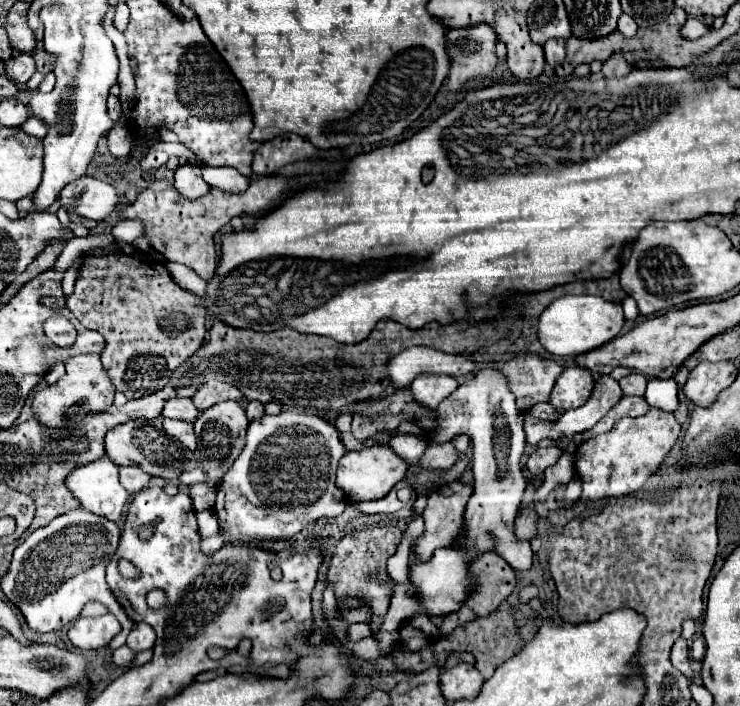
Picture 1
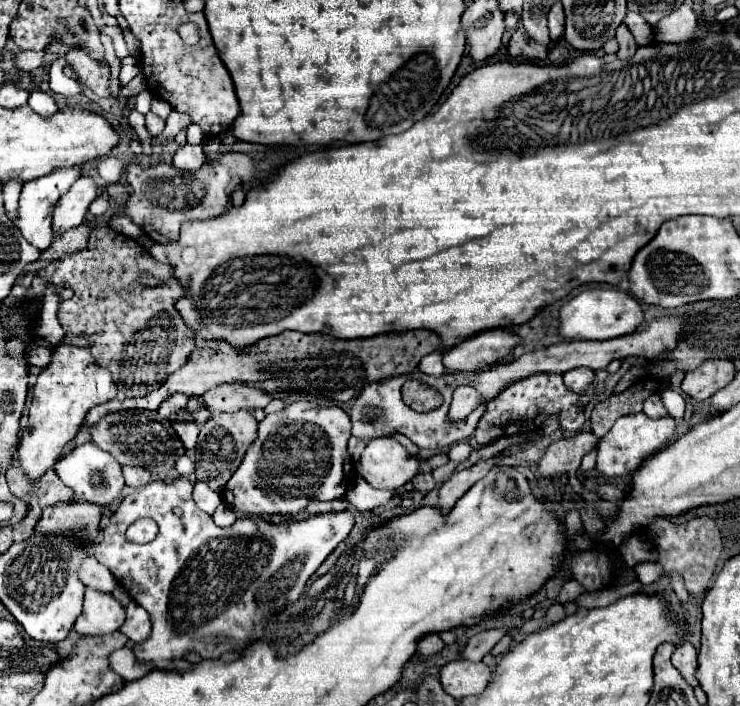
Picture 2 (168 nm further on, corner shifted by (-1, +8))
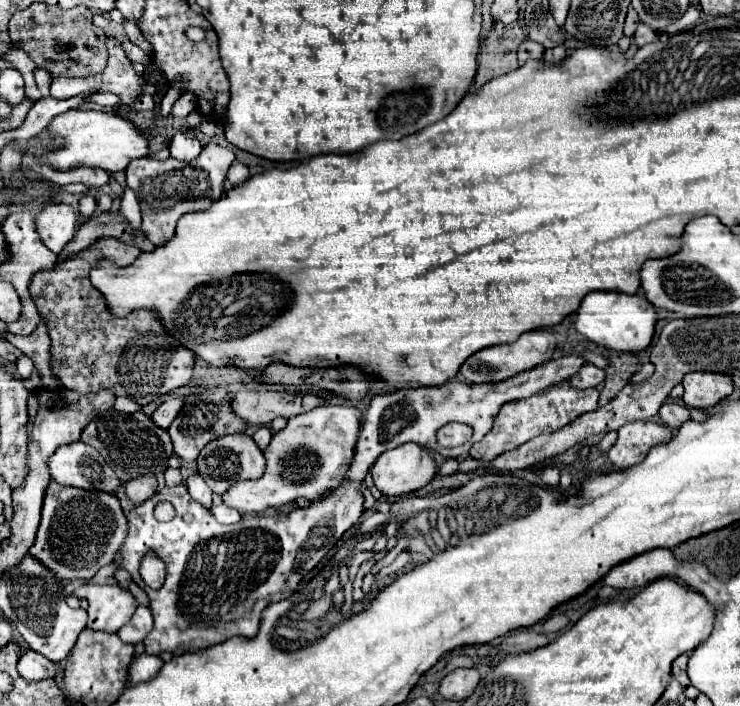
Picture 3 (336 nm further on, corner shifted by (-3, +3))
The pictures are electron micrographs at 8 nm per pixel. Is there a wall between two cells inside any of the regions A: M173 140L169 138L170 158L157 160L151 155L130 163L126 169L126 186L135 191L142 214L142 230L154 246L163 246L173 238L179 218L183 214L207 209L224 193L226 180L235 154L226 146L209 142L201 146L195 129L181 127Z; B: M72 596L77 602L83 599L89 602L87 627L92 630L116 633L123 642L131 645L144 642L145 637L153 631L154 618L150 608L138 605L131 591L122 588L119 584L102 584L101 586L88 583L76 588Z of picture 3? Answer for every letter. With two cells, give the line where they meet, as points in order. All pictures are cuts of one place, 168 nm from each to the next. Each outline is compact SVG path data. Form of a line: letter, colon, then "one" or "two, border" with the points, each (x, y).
A: two, border (202, 146), (198, 154), (191, 161), (186, 162), (171, 157)
B: two, border (138, 605), (128, 620), (115, 632)

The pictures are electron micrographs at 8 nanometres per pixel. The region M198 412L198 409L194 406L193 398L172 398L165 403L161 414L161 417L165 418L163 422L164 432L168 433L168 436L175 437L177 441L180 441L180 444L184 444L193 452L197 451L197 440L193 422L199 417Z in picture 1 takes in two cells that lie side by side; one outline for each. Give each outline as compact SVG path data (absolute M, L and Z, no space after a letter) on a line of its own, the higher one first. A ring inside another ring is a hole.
M172 398L162 408L161 417L193 423L199 417L193 398Z
M165 419L163 422L164 432L168 436L175 437L180 444L188 447L191 451L197 451L197 440L194 432L194 424L188 421Z

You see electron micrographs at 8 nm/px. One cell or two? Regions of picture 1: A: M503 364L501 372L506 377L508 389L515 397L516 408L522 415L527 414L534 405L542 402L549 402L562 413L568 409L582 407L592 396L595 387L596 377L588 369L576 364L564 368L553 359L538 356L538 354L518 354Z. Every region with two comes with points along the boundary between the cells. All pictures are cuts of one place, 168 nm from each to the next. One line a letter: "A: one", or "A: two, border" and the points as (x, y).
A: two, border (564, 368), (553, 385), (549, 401)

